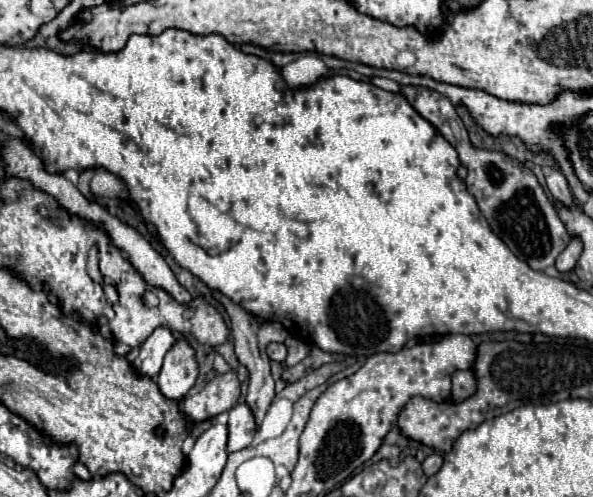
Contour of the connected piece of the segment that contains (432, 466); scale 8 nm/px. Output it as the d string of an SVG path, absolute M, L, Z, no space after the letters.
M438 453L428 455L428 457L424 459L424 463L422 463L424 473L426 473L426 475L434 475L434 473L438 473L438 469L442 467L442 463L444 463L444 457L442 457L442 455L438 455Z

